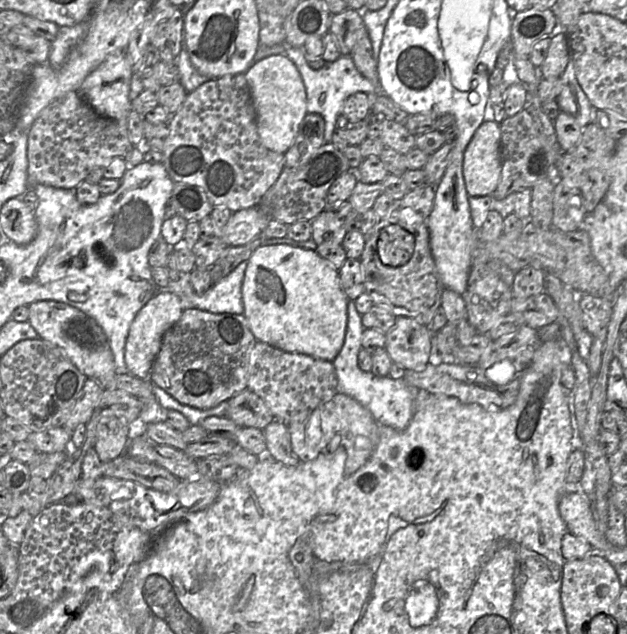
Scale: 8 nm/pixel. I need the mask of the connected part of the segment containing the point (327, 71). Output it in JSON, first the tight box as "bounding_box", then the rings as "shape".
{"bounding_box":[283,44,378,143],"shape":[[[283,44],[285,55],[296,65],[306,90],[306,109],[308,113],[320,114],[325,122],[325,143],[331,142],[333,132],[337,128],[336,121],[343,114],[345,100],[356,92],[377,94],[378,87],[365,78],[355,67],[351,55],[341,55],[336,61],[327,63],[318,70],[309,67],[302,48]]]}

